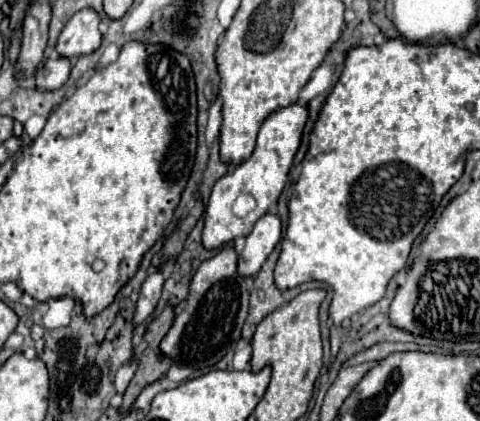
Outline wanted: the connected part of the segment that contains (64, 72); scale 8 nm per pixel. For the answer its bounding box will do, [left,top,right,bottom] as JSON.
[36,55,72,89]

